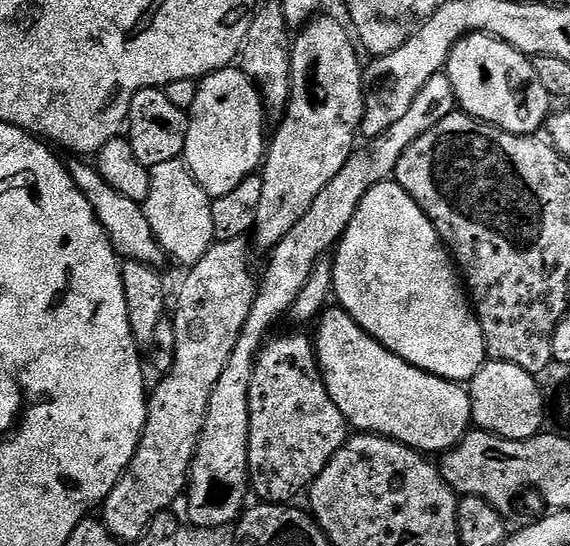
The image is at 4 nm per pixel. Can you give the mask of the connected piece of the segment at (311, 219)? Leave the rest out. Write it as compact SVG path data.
M441 74L430 78L430 82L426 82L424 89L417 94L410 108L406 110L406 114L402 114L402 118L398 118L398 122L394 122L394 126L390 126L390 130L386 130L381 136L375 137L369 143L372 144L369 148L362 149L363 147L361 147L359 150L353 151L351 158L346 162L346 166L342 166L342 170L338 170L338 174L329 182L326 190L322 190L318 194L318 198L314 198L314 206L310 206L310 210L306 210L306 214L296 223L294 230L290 230L290 234L286 234L286 238L282 238L282 242L278 242L276 247L271 249L269 256L272 257L268 260L268 269L265 270L264 277L259 277L255 300L252 303L246 325L243 326L242 334L239 335L239 340L227 360L226 369L223 370L214 390L211 392L210 402L207 406L207 416L204 419L200 441L197 444L197 450L189 468L189 478L186 482L186 500L188 496L186 510L189 516L187 519L191 525L197 526L197 528L212 529L229 527L240 518L247 505L246 494L249 495L250 492L248 478L250 378L253 377L253 366L260 349L263 348L267 338L271 335L269 332L272 326L281 318L282 314L287 315L291 311L299 291L302 290L303 286L306 286L315 264L328 252L327 248L332 250L339 245L340 238L350 226L356 208L362 202L364 195L375 184L380 184L383 180L393 179L396 167L404 151L418 137L429 132L439 120L450 115L456 107L456 95L450 86L447 75Z

